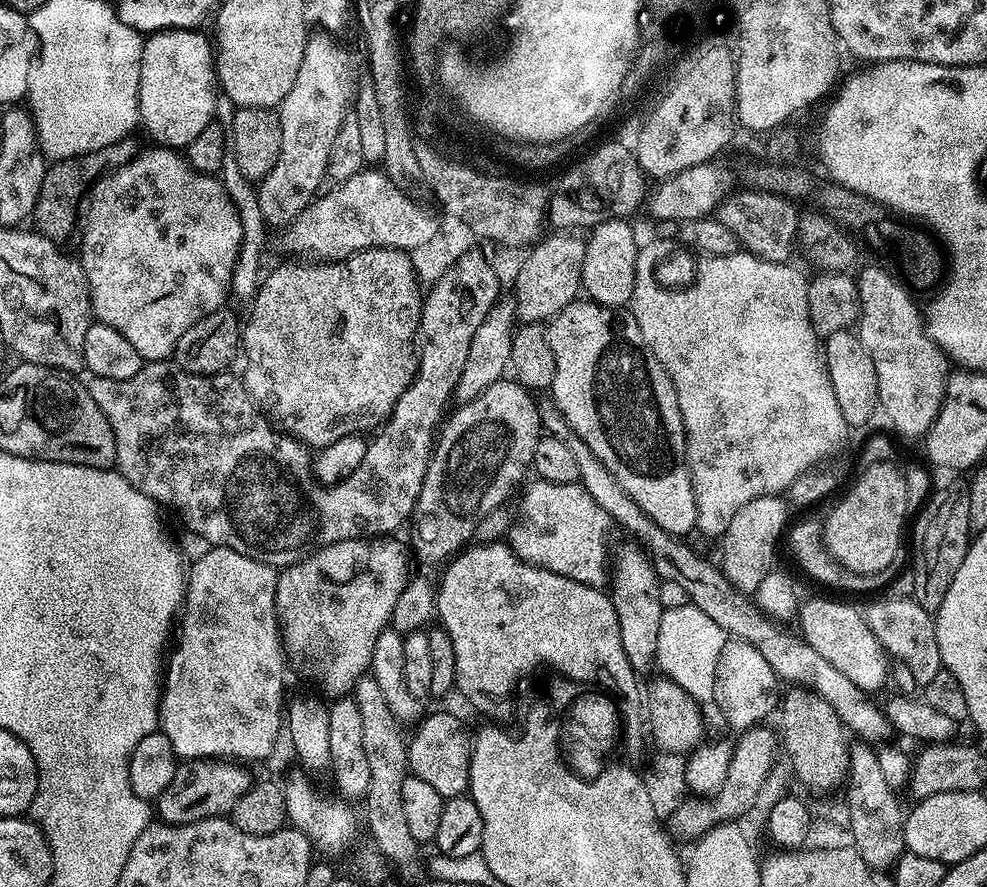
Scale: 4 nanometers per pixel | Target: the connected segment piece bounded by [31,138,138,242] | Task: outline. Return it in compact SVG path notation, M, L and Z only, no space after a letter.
M132 138L119 140L110 146L106 146L102 150L90 150L86 154L74 157L72 160L55 161L55 163L45 171L44 177L42 178L42 186L38 190L38 202L34 206L34 210L31 214L31 219L33 221L36 220L36 224L34 224L35 231L39 232L40 235L44 236L47 240L55 240L57 242L64 242L64 239L66 239L72 231L75 233L78 228L78 208L76 212L76 199L78 199L80 195L81 199L81 197L89 191L93 181L109 166L112 168L120 168L126 161L132 159L138 151L138 145L136 145L134 141L135 139Z

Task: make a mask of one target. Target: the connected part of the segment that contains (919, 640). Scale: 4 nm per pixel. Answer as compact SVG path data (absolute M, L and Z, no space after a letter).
M914 598L908 600L876 600L866 608L866 619L870 630L879 635L885 653L889 657L901 660L908 667L916 686L931 682L934 674L942 671L938 654L938 638L933 613L922 610L922 606Z

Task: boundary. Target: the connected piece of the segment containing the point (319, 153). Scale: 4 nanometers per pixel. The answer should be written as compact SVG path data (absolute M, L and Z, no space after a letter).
M324 30L311 33L306 42L306 50L302 54L302 66L298 66L298 78L294 78L294 86L290 86L290 94L279 104L280 121L282 122L282 150L278 154L278 162L274 170L258 184L258 195L265 225L284 224L291 225L292 221L307 210L317 195L316 187L320 179L325 179L329 169L328 159L330 148L334 146L344 119L350 114L354 104L354 80L352 84L352 68L348 65L348 56L339 44L335 35Z

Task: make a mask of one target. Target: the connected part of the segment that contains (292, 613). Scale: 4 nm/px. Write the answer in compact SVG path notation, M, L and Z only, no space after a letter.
M392 536L356 537L315 549L278 575L275 588L276 618L281 647L289 667L302 678L316 682L328 698L349 695L370 668L374 645L391 623L394 605L409 585L410 562L405 548Z

